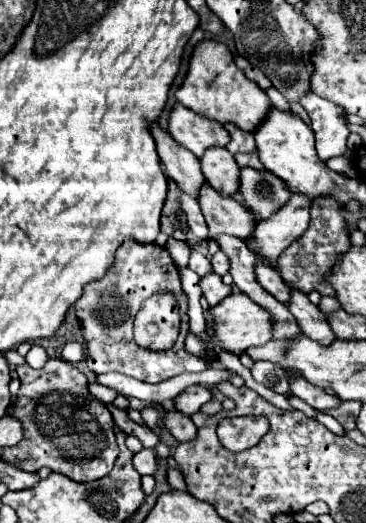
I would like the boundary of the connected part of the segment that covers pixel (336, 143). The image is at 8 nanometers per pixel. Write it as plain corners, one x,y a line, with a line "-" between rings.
306,92
300,104
306,108
311,119
312,129
316,134
316,154
320,160
328,160
334,156
346,156
348,146
348,120
340,106
316,96
314,92

